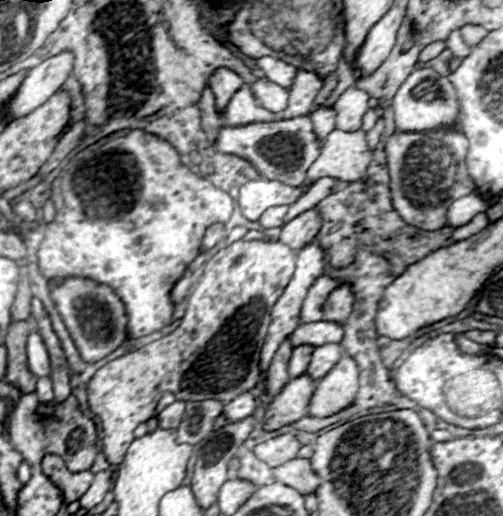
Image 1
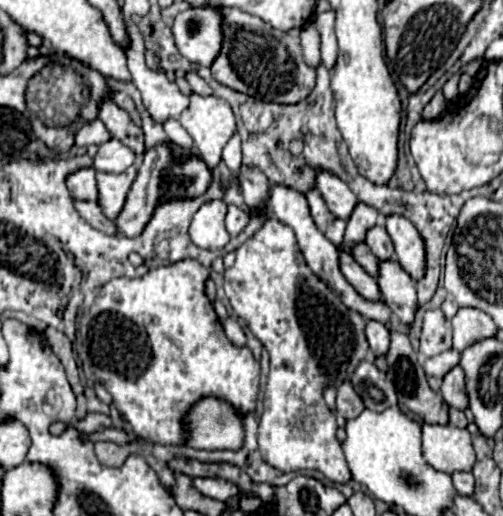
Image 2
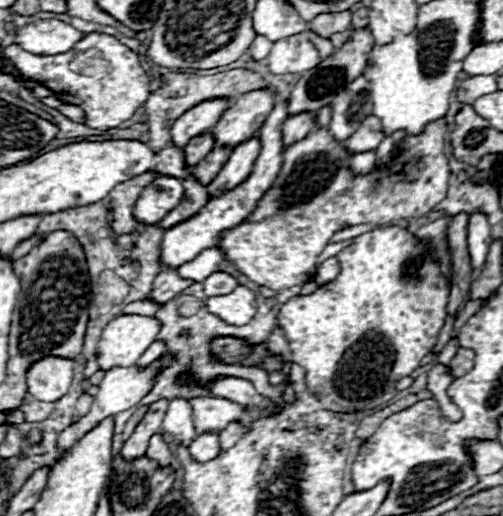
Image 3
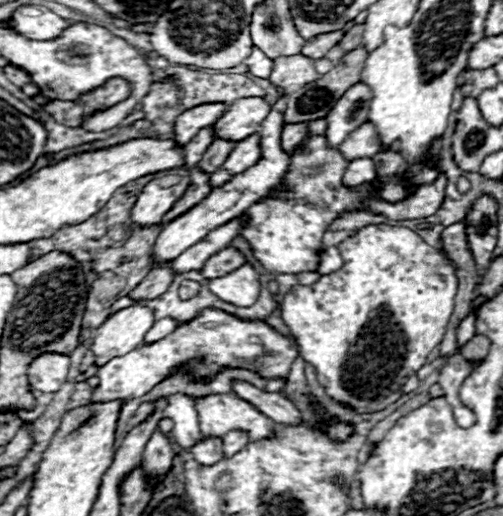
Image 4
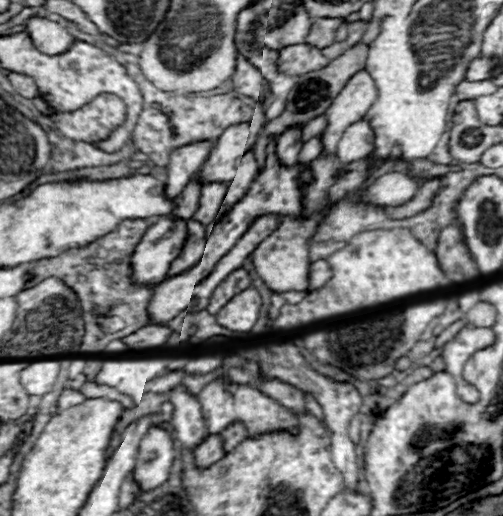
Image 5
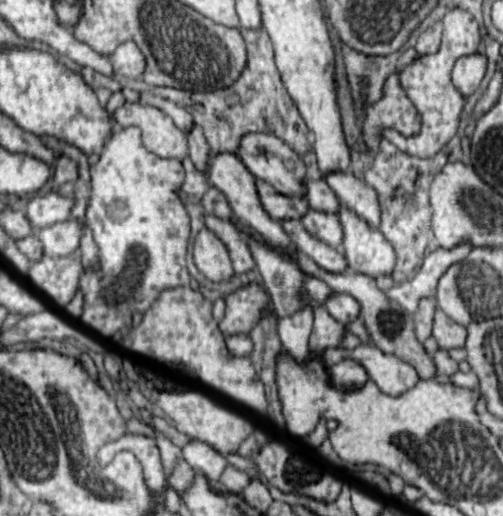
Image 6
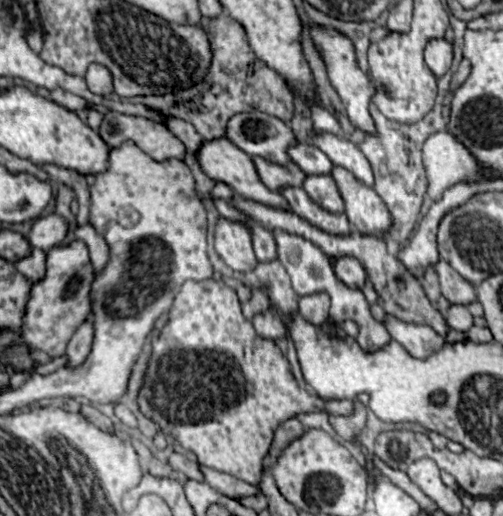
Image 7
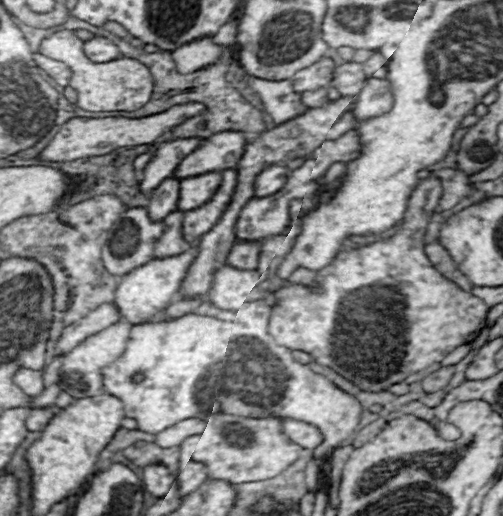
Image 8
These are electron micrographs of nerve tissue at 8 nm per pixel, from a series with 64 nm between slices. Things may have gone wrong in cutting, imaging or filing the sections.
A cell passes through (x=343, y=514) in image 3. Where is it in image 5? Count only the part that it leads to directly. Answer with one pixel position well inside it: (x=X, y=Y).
(x=343, y=510)

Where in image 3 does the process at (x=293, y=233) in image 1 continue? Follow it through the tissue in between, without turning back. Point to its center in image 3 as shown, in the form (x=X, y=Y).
(x=170, y=282)

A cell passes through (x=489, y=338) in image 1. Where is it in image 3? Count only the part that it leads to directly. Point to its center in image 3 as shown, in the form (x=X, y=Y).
(x=76, y=114)

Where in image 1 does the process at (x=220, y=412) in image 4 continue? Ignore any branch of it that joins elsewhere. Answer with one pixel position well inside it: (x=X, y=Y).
(x=243, y=109)

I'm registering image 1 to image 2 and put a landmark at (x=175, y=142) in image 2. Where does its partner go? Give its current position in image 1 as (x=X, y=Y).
(x=311, y=134)

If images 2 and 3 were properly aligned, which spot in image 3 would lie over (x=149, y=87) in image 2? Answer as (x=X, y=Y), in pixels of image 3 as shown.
(x=107, y=404)

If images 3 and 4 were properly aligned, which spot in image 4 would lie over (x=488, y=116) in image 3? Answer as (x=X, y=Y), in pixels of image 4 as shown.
(x=492, y=115)

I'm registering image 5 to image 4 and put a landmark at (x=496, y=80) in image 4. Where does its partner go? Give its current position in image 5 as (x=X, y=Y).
(x=493, y=86)

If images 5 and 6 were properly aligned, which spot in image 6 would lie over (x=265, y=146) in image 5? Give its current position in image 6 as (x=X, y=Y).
(x=354, y=286)

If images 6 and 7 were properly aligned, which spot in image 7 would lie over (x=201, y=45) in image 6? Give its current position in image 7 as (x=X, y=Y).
(x=172, y=52)

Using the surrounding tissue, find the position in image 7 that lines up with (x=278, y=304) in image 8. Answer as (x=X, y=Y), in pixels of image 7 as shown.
(x=212, y=287)

